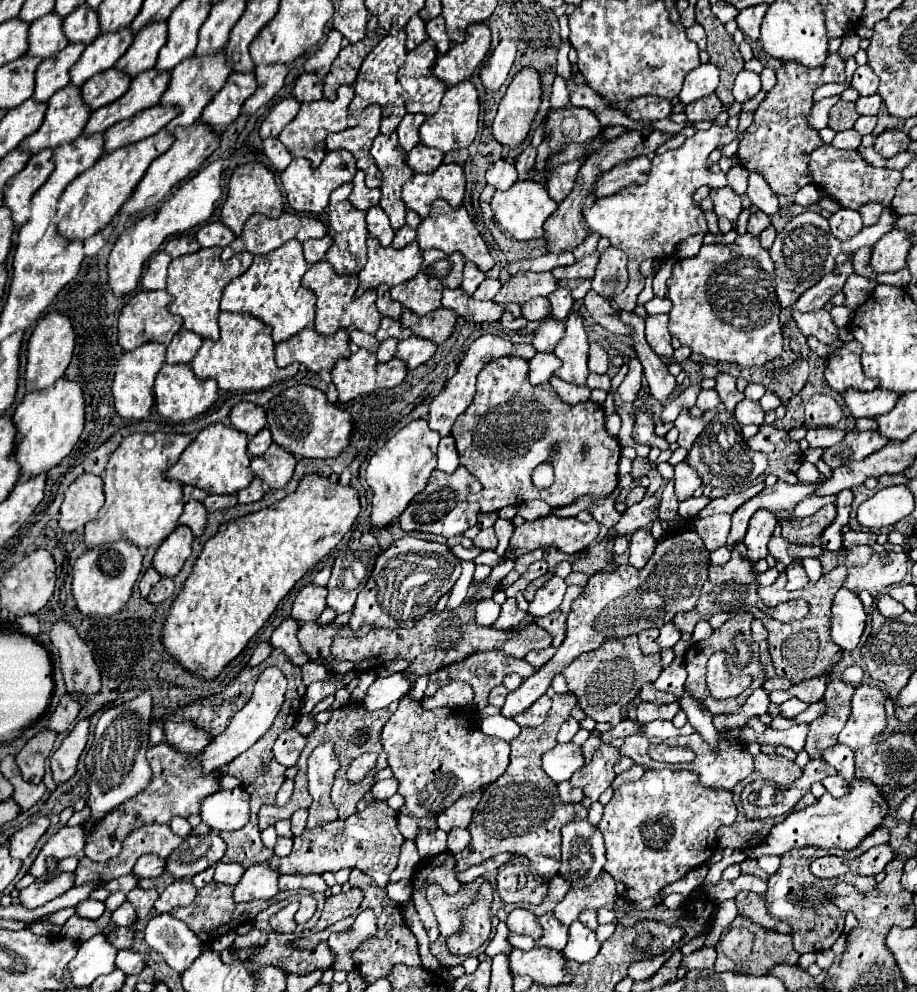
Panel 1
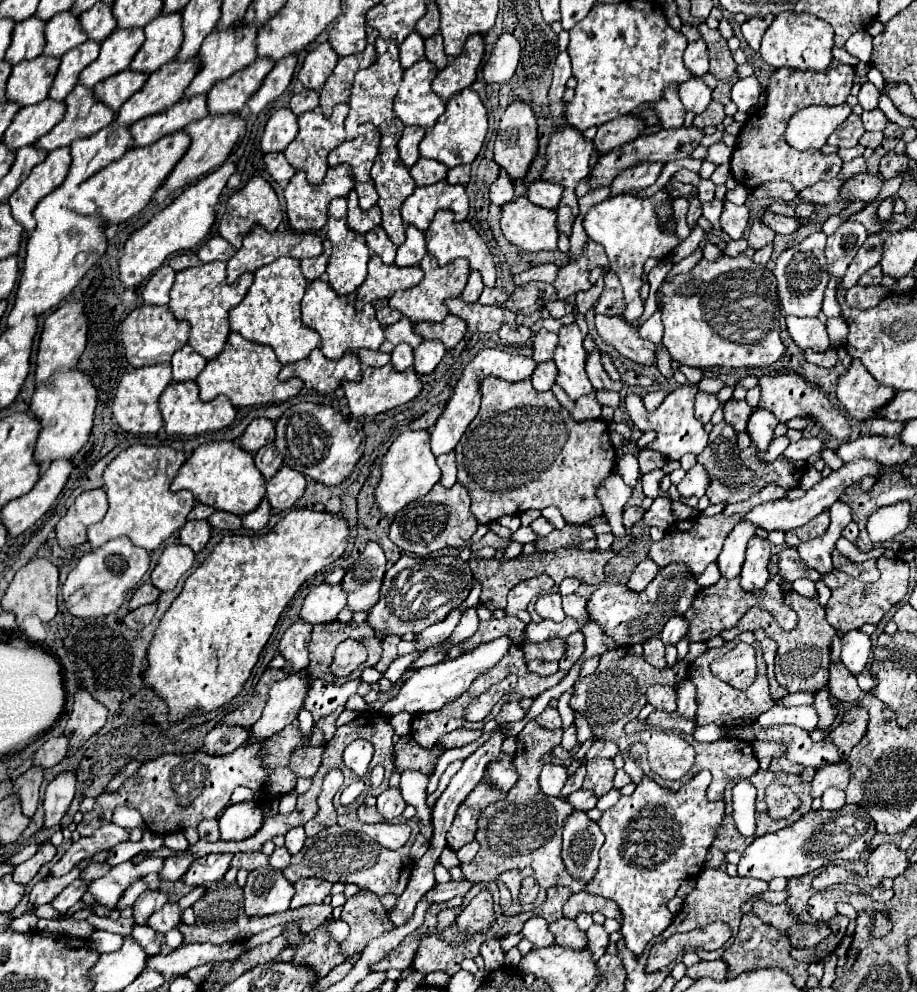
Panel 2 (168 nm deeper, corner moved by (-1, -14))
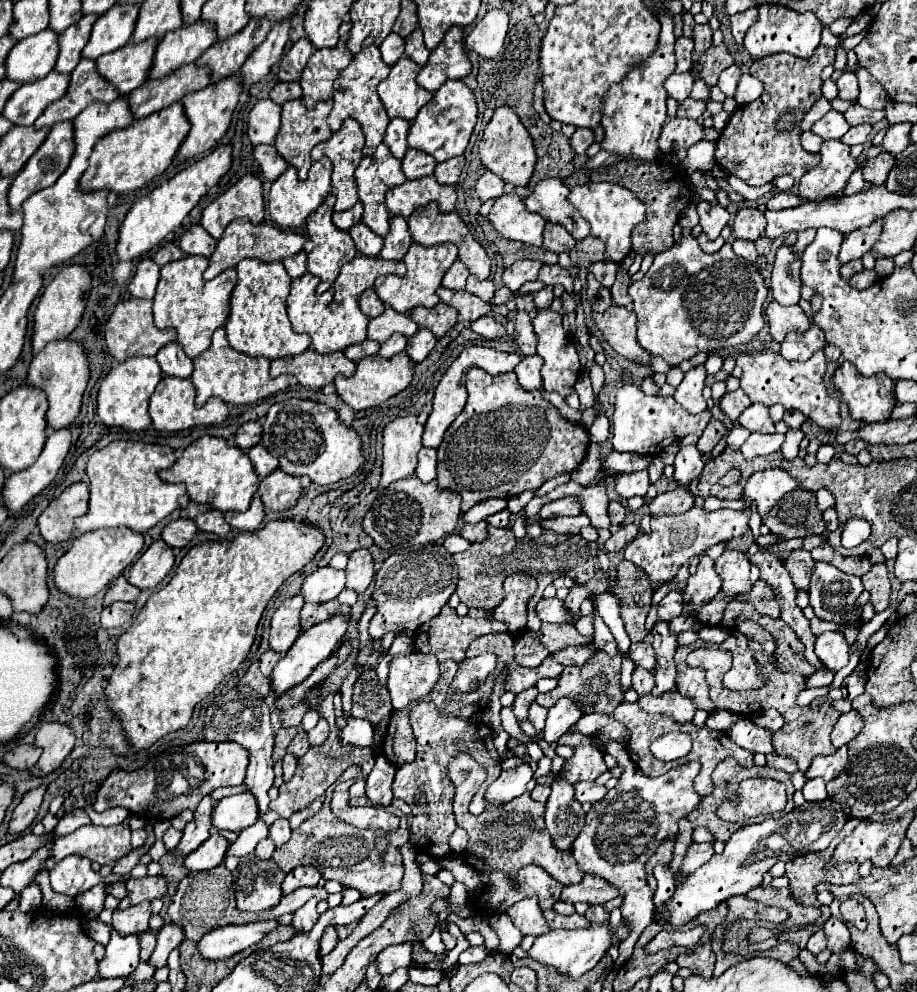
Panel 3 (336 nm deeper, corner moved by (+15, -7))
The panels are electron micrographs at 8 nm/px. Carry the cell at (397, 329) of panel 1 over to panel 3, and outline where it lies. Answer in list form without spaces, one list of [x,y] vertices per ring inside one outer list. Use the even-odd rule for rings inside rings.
[[[390,307],[384,309],[382,315],[370,319],[368,325],[368,339],[384,343],[392,333],[404,333],[406,337],[412,337],[414,333],[418,333],[418,325],[404,313],[398,313]]]

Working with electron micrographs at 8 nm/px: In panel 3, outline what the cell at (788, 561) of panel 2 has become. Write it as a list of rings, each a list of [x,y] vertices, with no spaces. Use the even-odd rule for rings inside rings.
[[[796,549],[796,551],[792,551],[792,555],[784,561],[784,567],[790,571],[790,575],[792,575],[792,581],[794,581],[796,589],[808,591],[812,565],[814,565],[814,561],[812,561],[810,553],[808,553],[808,551],[804,551],[804,549]]]

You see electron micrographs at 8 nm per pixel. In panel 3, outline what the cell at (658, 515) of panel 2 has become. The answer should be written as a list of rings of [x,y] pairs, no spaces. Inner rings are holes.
[[[678,487],[676,491],[662,493],[648,503],[652,517],[676,515],[676,513],[684,513],[692,507],[694,507],[694,495],[688,491],[688,487]]]

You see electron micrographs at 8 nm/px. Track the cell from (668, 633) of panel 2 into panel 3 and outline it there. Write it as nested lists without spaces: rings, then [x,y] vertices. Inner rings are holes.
[[[670,591],[658,605],[658,619],[660,621],[672,621],[682,611],[682,593]]]

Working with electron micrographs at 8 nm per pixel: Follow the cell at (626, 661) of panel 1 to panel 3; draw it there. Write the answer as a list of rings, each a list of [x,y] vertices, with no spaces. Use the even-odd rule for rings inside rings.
[[[598,651],[598,655],[582,667],[564,667],[560,675],[560,685],[550,693],[538,693],[536,703],[542,707],[552,707],[560,697],[570,697],[582,707],[584,713],[596,711],[596,713],[612,715],[614,709],[620,705],[620,701],[624,701],[624,693],[620,691],[620,665],[622,665],[620,653],[608,657],[604,651]]]

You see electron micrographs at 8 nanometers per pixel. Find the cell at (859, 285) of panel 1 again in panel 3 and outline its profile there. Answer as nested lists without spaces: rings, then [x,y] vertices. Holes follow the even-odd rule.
[[[864,269],[862,273],[854,275],[854,277],[850,279],[850,283],[852,283],[856,289],[868,289],[876,279],[878,279],[878,275],[876,275],[874,269]]]

